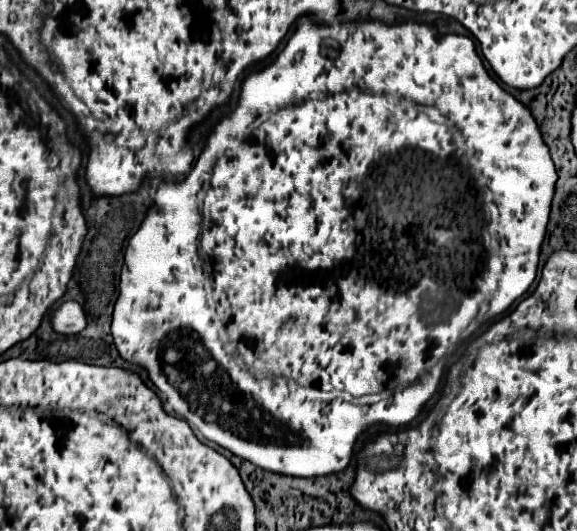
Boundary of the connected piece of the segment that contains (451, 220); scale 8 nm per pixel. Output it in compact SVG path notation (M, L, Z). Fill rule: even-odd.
M303 18L303 20L299 22L295 34L289 38L287 46L283 48L283 52L279 52L279 56L275 58L275 62L269 64L267 68L263 68L263 70L253 72L253 74L247 76L247 80L243 82L243 90L241 90L241 98L239 98L237 108L235 108L229 116L225 116L225 118L213 128L213 132L209 134L207 144L205 144L205 148L203 148L199 160L195 162L195 166L193 166L193 170L191 170L191 174L189 174L183 182L171 182L171 184L169 184L169 182L161 182L161 184L157 184L155 198L153 198L153 200L155 200L155 202L153 202L153 208L149 210L145 222L143 222L141 228L135 232L135 236L129 240L129 246L127 246L127 250L125 250L125 262L123 262L121 284L119 284L119 296L117 296L117 302L115 302L115 312L113 312L113 322L111 322L111 336L113 336L115 348L117 348L117 352L119 352L119 356L121 356L123 360L127 360L127 362L133 362L133 360L135 360L137 366L141 366L143 370L147 370L149 380L151 380L151 382L155 384L155 388L163 394L165 402L169 404L169 408L175 412L177 418L183 418L191 428L197 428L207 440L219 444L221 448L227 448L227 450L233 452L235 456L241 456L243 460L249 460L249 462L253 462L255 466L259 466L259 468L263 468L263 470L269 470L269 472L289 474L289 476L303 476L303 478L313 478L313 476L323 476L323 474L331 474L331 472L343 470L343 468L347 468L347 464L349 464L349 460L351 460L355 440L359 438L361 432L365 432L365 430L369 428L369 424L405 426L405 424L409 424L411 420L415 420L415 418L419 416L423 404L425 404L425 402L435 394L435 390L437 390L437 384L440 383L440 379L444 373L447 352L452 352L456 348L455 344L457 344L459 338L461 338L461 330L465 330L465 328L469 326L469 322L471 322L475 316L477 317L470 327L474 332L478 332L486 323L503 315L505 310L507 310L517 298L521 298L521 296L529 290L529 286L533 284L535 274L537 274L539 248L541 248L541 242L543 242L543 238L545 238L545 228L547 228L547 222L549 222L549 202L553 200L553 186L555 186L555 182L557 182L557 172L555 172L553 160L551 160L551 156L549 156L549 148L547 148L545 142L543 142L541 132L539 132L539 128L537 128L537 124L535 124L535 120L533 120L529 108L523 106L521 102L517 102L511 94L507 94L507 92L487 74L487 70L485 70L481 58L479 58L477 52L475 52L475 44L473 44L471 38L461 36L461 34L441 34L435 26L427 26L427 24L385 26L385 24L381 24L381 22L347 22L347 24L329 22L329 24L319 26L319 24L313 24L313 22L309 22L309 20ZM271 112L281 112L279 124L255 124L257 118L267 116L267 114L271 114ZM247 140L255 140L255 142L252 141L251 146L245 146ZM401 150L405 150L405 178L401 178ZM483 215L486 220L486 231L488 234L483 234L483 230L485 230ZM497 274L499 274L497 290L495 290L495 294L491 296L487 309L480 309L477 315L477 310L479 310L481 302L485 300L485 294L483 294L479 288L481 284L490 284L490 281L496 281L495 277ZM207 280L211 280L215 312L217 312L219 322L225 326L225 330L227 330L227 334L229 334L229 338L231 338L233 352L227 352L223 340L221 340L217 334L211 334L211 308L209 308L209 304L207 304L207 294L205 294L205 282L207 282ZM405 282L407 282L407 298L401 298L401 296L397 294L397 286L405 286ZM291 382L293 382L293 384L296 382L296 387L299 387L295 395L291 395L291 386L293 386Z

